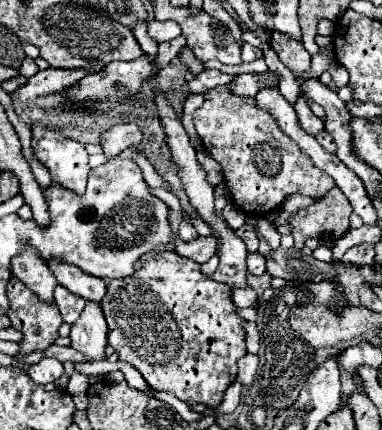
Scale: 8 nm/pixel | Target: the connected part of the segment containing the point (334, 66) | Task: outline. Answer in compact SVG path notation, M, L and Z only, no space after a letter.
M333 61L329 67L329 73L337 89L346 86L349 82L349 74L338 62Z

